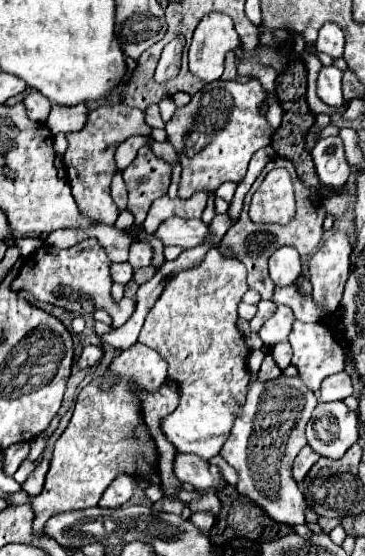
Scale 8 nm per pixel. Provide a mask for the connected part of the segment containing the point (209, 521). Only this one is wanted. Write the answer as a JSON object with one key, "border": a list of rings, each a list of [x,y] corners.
{"border":[[[207,511],[207,513],[195,513],[195,515],[191,515],[191,517],[189,517],[189,521],[191,521],[193,525],[201,527],[203,531],[209,531],[209,529],[213,527],[215,517],[213,517],[213,515]]]}

